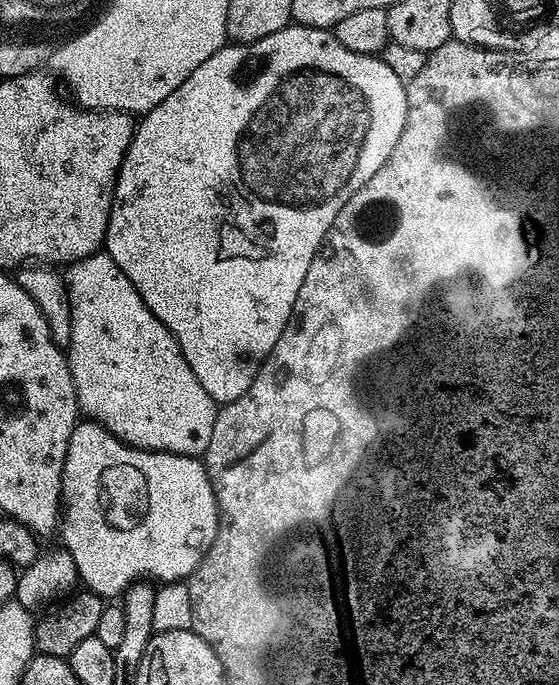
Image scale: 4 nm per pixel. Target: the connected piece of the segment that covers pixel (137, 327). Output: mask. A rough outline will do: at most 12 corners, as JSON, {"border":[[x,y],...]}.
{"border":[[104,250],[67,265],[77,409],[203,457],[218,401]]}

